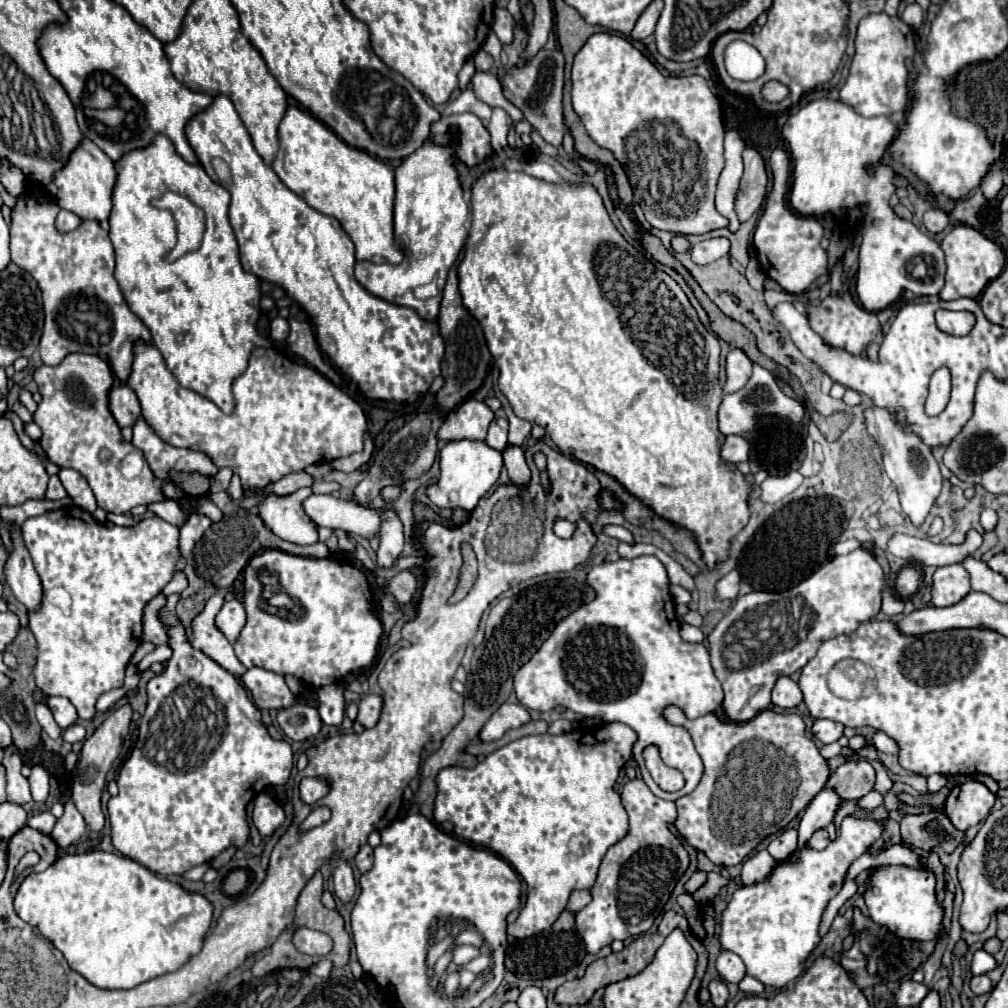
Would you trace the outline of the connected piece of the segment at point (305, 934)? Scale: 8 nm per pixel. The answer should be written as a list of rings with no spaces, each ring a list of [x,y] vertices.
[[[297,927],[295,929],[295,947],[297,947],[297,951],[301,951],[305,955],[325,957],[331,951],[333,941],[329,939],[329,935],[321,933],[321,931],[313,931],[313,929],[307,929],[307,927]]]

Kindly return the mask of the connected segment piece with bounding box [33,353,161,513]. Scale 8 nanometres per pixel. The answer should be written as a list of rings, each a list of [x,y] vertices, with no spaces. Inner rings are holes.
[[[71,353],[55,367],[37,367],[33,379],[43,397],[33,415],[33,421],[37,421],[43,431],[41,449],[55,465],[79,471],[87,479],[101,509],[109,513],[129,513],[135,505],[161,499],[161,481],[153,477],[147,465],[135,479],[125,479],[119,471],[119,463],[125,455],[133,453],[135,447],[123,439],[117,421],[109,415],[107,393],[113,385],[113,373],[105,359],[87,353]]]

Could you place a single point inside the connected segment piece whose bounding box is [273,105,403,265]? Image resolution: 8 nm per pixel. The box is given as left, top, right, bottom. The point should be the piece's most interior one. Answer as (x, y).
(356, 188)

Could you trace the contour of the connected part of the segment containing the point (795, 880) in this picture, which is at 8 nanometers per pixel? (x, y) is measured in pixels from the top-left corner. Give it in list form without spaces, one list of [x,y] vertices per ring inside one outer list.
[[[845,817],[835,843],[831,843],[827,849],[813,851],[811,847],[803,847],[801,855],[797,855],[797,863],[779,863],[767,881],[761,881],[761,883],[755,883],[749,887],[739,887],[733,893],[733,897],[721,917],[719,939],[721,939],[723,949],[737,953],[747,967],[747,975],[759,979],[763,985],[773,985],[773,987],[781,989],[787,983],[795,981],[805,969],[807,955],[819,943],[817,929],[819,929],[823,909],[841,891],[843,877],[845,877],[845,871],[849,869],[849,865],[881,837],[881,831],[883,831],[883,823],[875,823],[875,821],[869,821],[863,817],[861,819]]]

